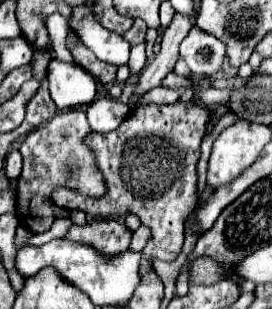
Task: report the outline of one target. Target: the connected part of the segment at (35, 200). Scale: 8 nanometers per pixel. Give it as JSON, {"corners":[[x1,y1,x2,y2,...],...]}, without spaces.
{"corners":[[82,109,60,113,26,135,26,139,20,145,24,169,16,187,16,215,22,227,30,229,32,233,44,233,52,227,54,223,52,191,58,187,68,187,94,199,106,193,106,183,100,169,96,167,94,153,84,143,88,135,90,125]]}

